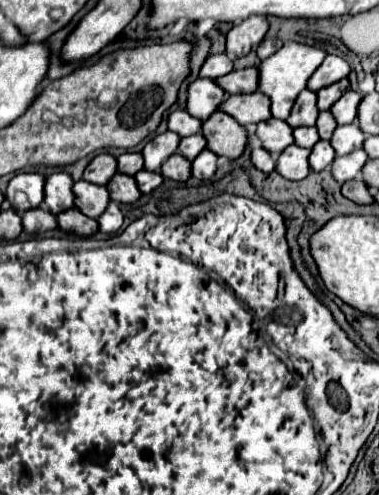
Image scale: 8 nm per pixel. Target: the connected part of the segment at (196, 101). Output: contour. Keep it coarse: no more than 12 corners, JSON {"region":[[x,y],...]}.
{"region":[[213,79],[189,85],[187,111],[207,121],[225,99]]}

